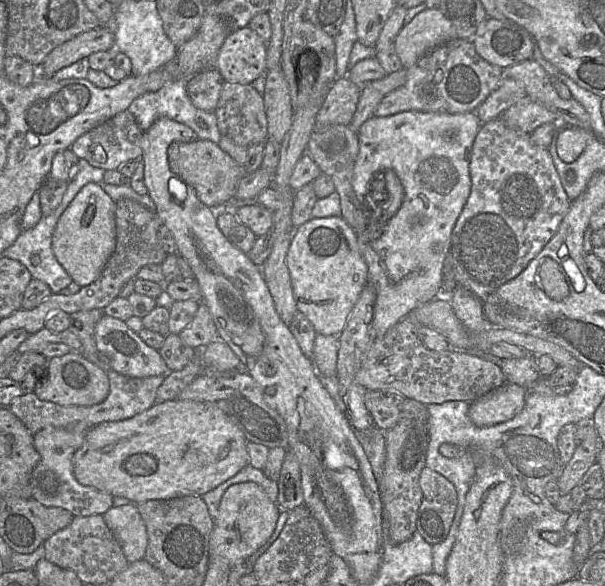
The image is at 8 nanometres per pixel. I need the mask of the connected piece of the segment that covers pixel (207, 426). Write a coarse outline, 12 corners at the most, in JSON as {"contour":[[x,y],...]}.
{"contour":[[178,398],[86,432],[74,476],[134,504],[250,464],[220,408]]}

